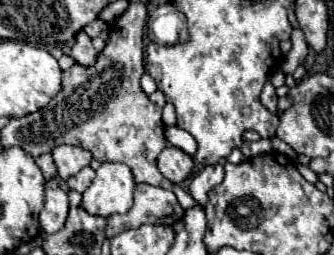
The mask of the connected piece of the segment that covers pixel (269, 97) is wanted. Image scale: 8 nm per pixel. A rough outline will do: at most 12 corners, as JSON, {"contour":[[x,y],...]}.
{"contour":[[265,83],[261,103],[277,113],[277,95],[271,83]]}

